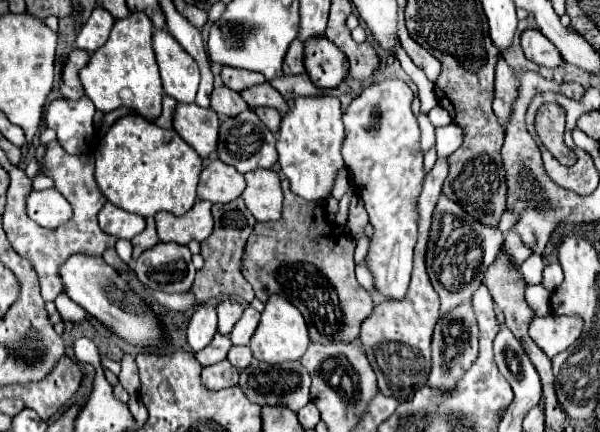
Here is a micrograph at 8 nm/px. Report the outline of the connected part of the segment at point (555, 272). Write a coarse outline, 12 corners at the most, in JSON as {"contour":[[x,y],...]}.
{"contour":[[547,263],[543,287],[555,291],[561,281],[561,265]]}

